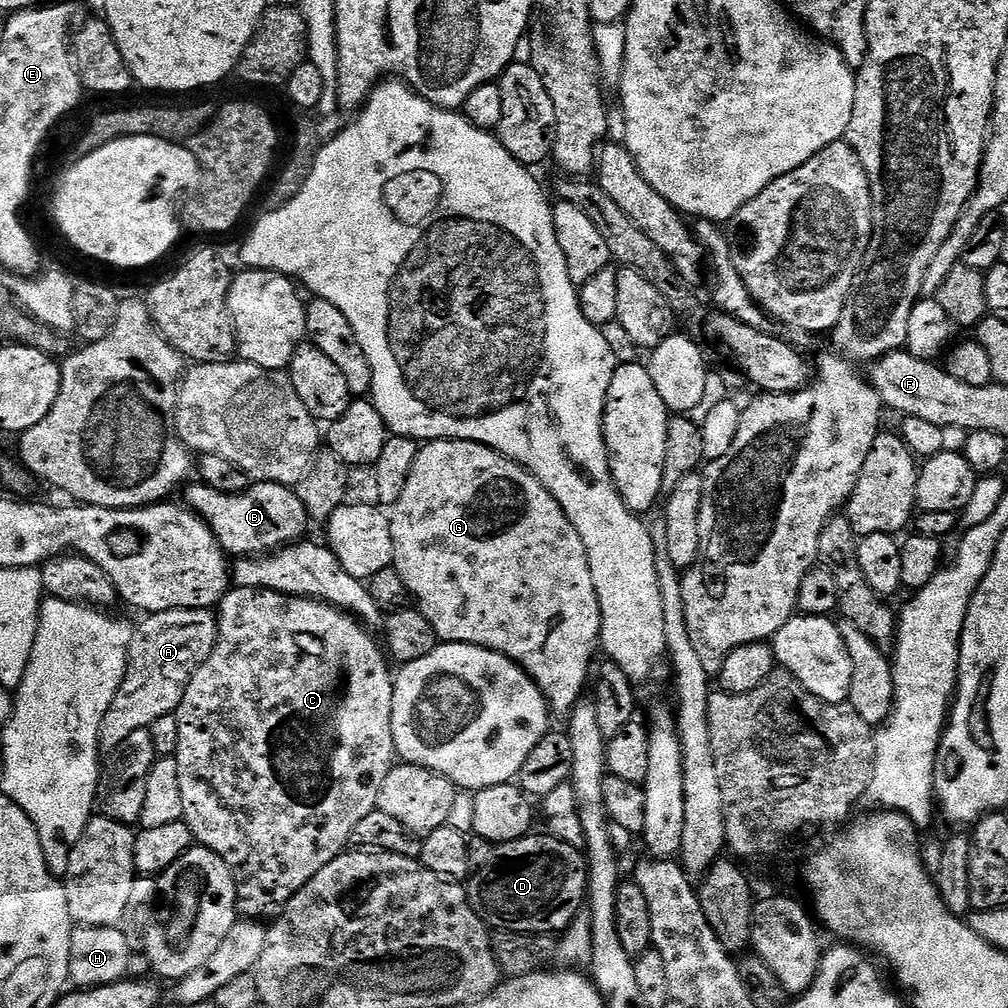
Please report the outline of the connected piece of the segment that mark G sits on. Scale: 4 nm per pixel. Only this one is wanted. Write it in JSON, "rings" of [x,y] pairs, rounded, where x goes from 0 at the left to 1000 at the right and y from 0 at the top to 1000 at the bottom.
{"rings":[[[427,437],[418,443],[415,454],[411,454],[411,462],[407,466],[407,475],[403,477],[403,482],[399,486],[399,494],[395,494],[395,498],[388,501],[387,515],[391,534],[389,559],[395,569],[399,569],[399,577],[403,577],[403,585],[409,591],[412,602],[421,610],[423,617],[431,621],[434,632],[445,639],[469,639],[488,643],[491,647],[506,652],[530,676],[534,685],[538,685],[549,707],[566,707],[584,682],[585,668],[589,663],[587,654],[590,653],[591,647],[593,651],[595,598],[593,585],[589,585],[589,573],[585,569],[581,542],[577,542],[573,526],[569,526],[558,502],[534,479],[532,473],[523,468],[517,460],[511,460],[509,456],[502,454],[497,448],[490,447],[489,444],[483,444],[481,440],[471,440],[465,437]]]}

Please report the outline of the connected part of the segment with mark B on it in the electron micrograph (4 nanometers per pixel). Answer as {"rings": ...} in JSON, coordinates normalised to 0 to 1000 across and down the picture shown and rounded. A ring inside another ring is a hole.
{"rings":[[[259,476],[243,487],[224,489],[199,478],[189,480],[182,485],[182,499],[208,522],[227,553],[260,552],[303,535],[302,527],[308,521],[308,513],[287,481]]]}

